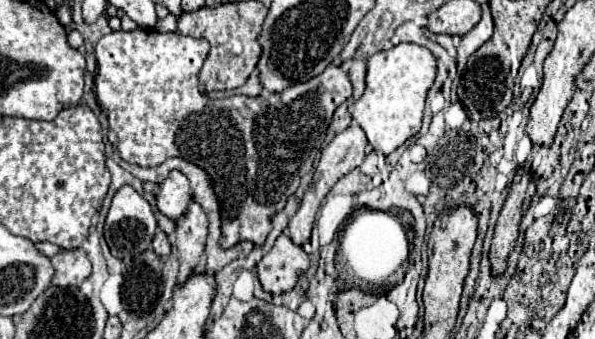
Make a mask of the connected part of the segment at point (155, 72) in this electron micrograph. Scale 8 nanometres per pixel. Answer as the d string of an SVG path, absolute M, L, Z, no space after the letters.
M136 28L134 32L112 32L98 42L94 51L97 62L94 80L96 98L98 104L108 110L108 140L126 162L152 168L178 156L208 172L220 204L222 248L232 248L244 240L254 246L262 246L272 230L270 216L286 206L286 200L296 192L302 174L312 170L330 118L334 110L348 100L348 96L352 96L352 86L348 74L340 66L330 64L320 76L304 84L292 84L278 94L256 98L242 96L242 108L240 100L218 100L216 116L212 100L198 90L198 72L208 56L208 50L210 44L206 40L174 32L158 34L154 30L148 32L148 28Z

